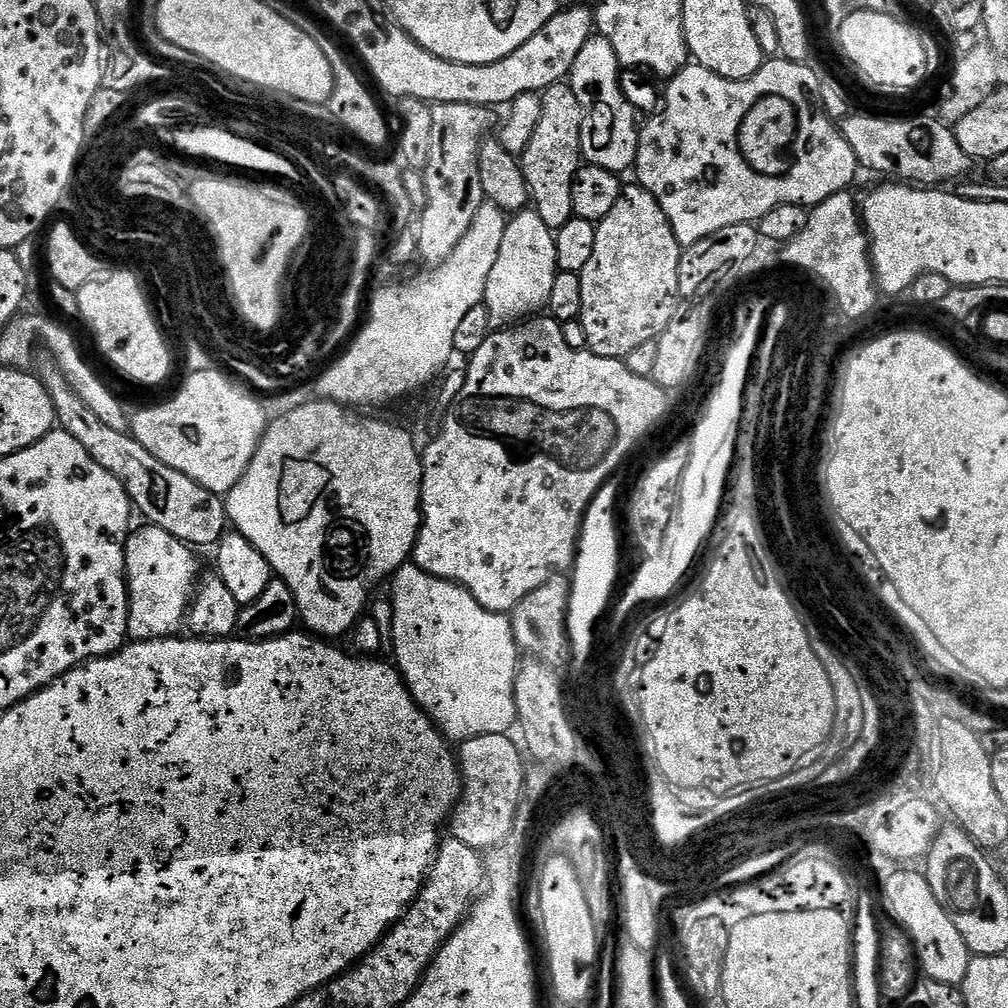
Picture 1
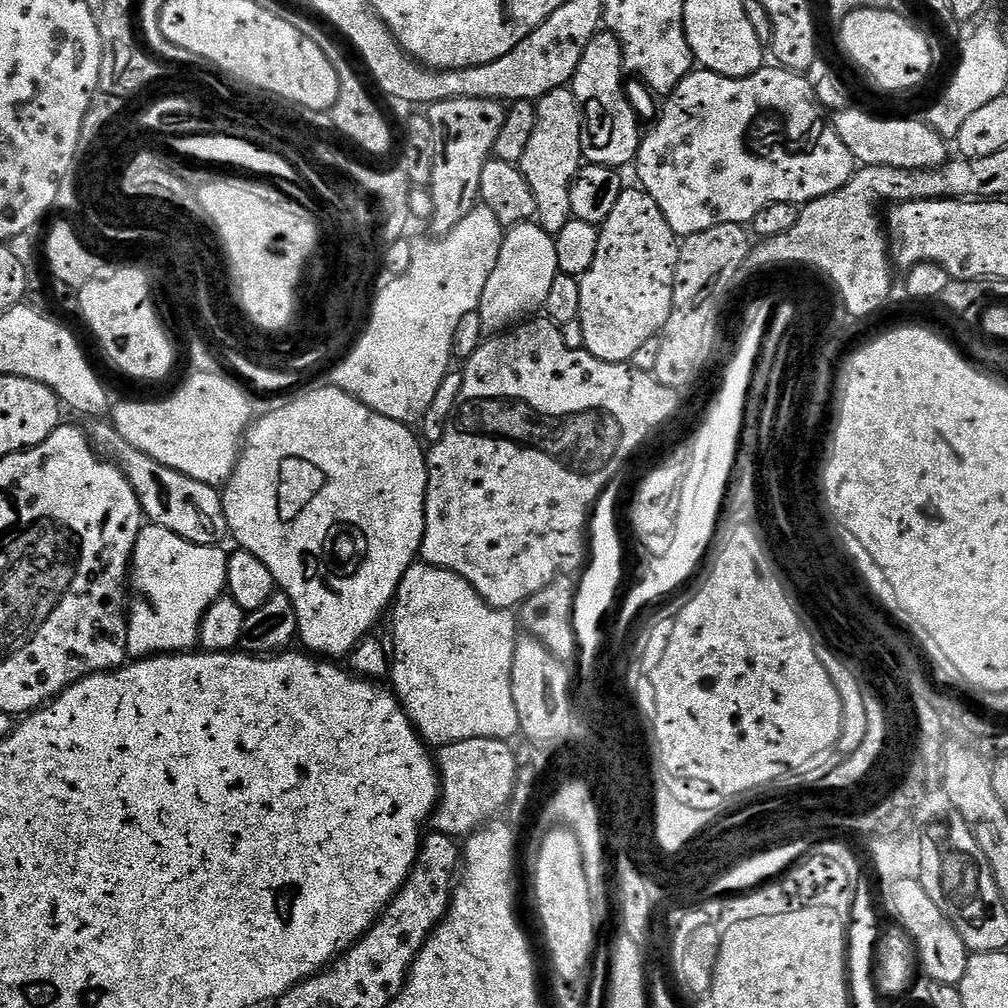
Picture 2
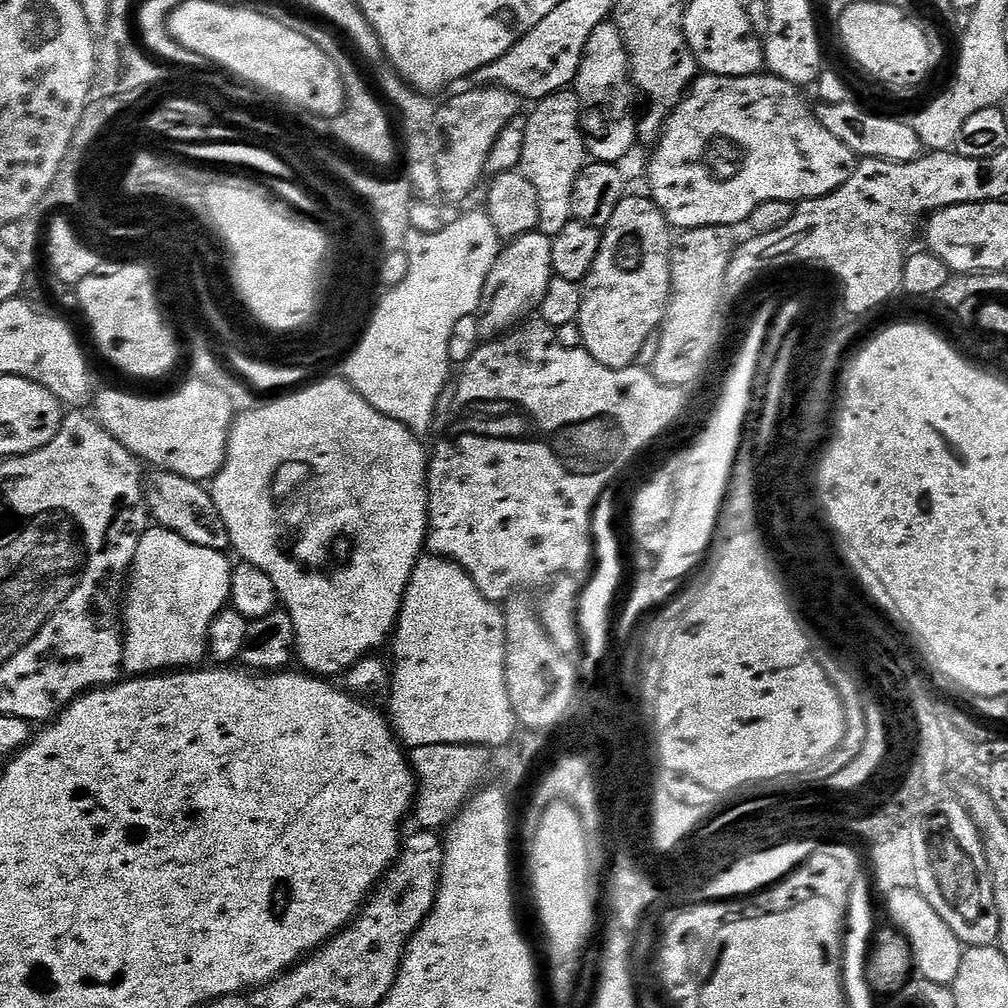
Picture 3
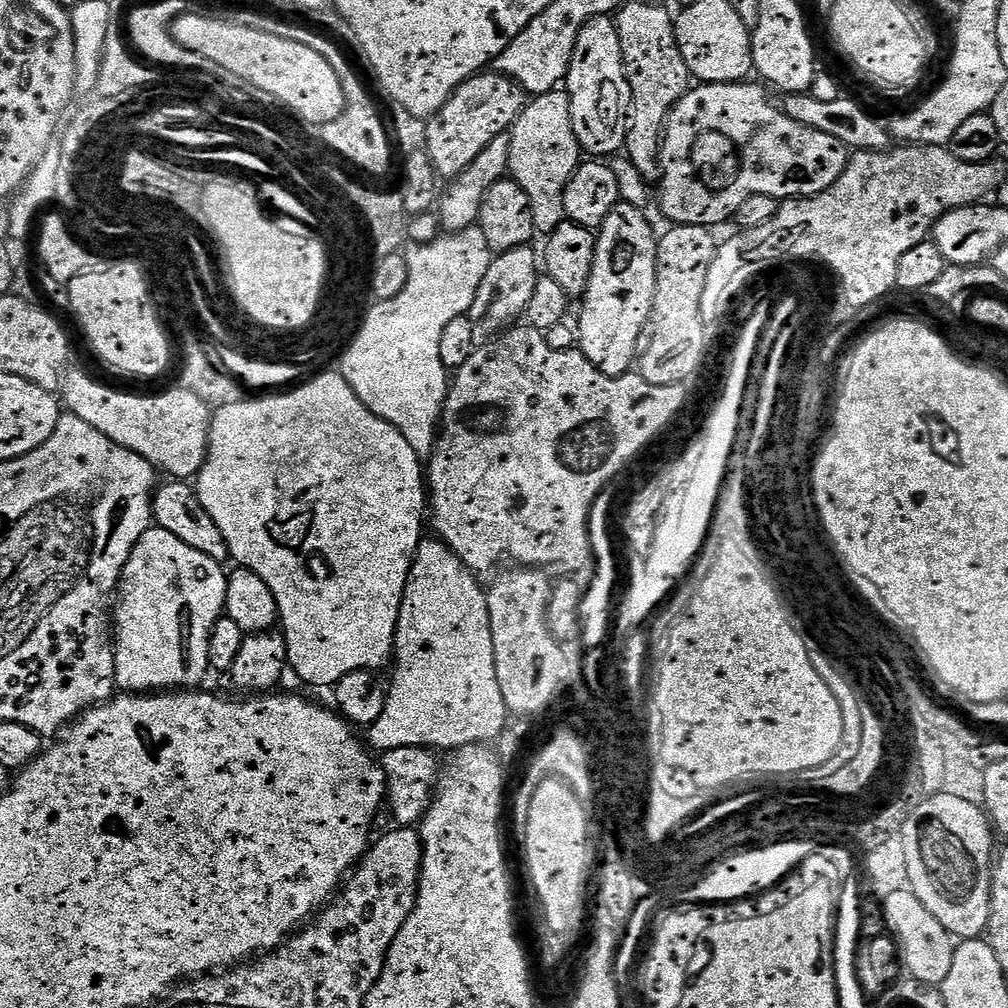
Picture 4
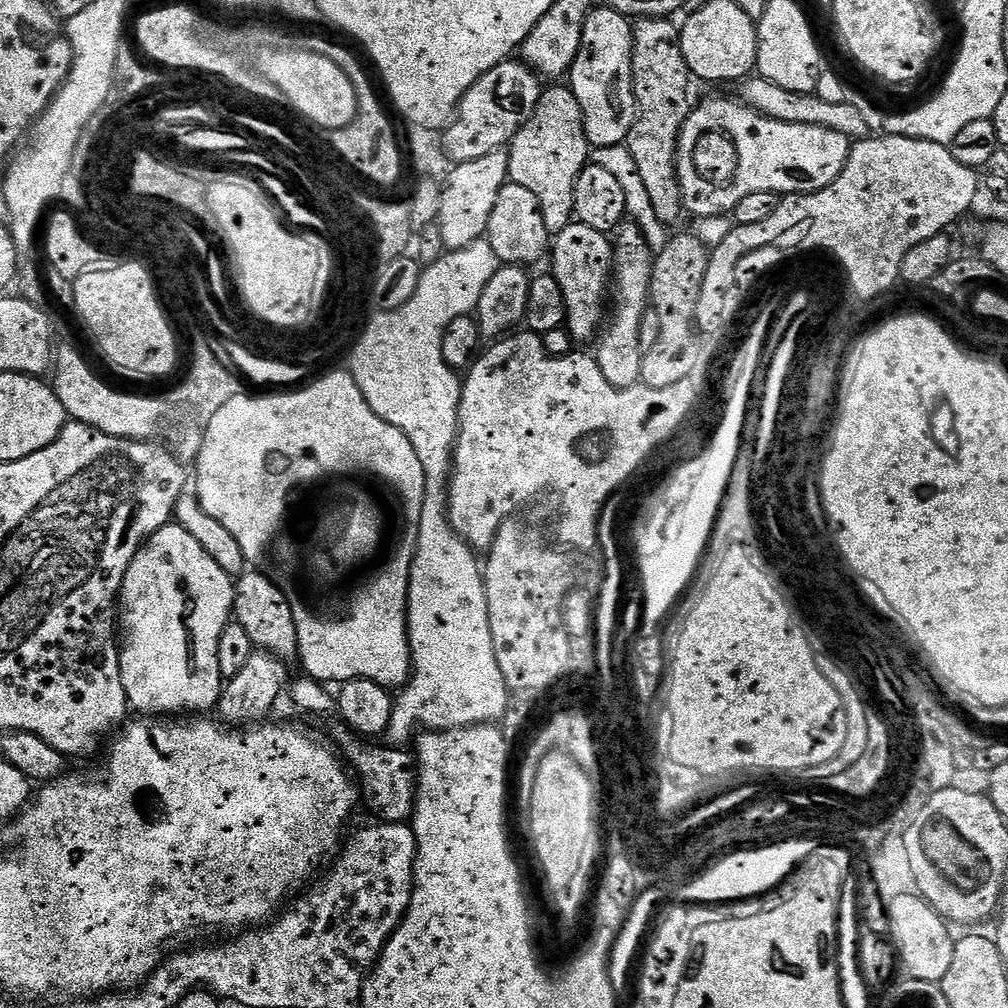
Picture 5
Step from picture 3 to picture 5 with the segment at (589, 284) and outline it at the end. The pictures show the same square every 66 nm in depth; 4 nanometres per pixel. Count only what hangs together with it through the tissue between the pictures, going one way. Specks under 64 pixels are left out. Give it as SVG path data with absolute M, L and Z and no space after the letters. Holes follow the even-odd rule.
M635 222L620 225L614 240L614 287L610 292L610 319L603 325L595 341L594 355L606 382L615 388L629 388L641 383L642 362L646 348L640 341L640 327L650 310L652 294L652 265L654 253L644 237L644 231Z

